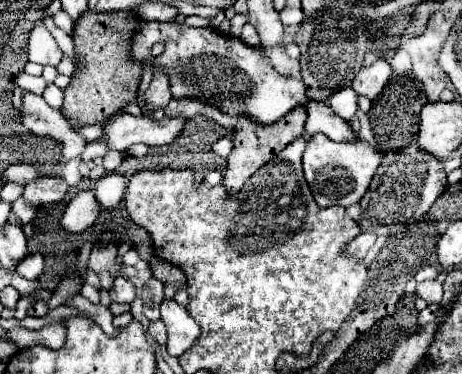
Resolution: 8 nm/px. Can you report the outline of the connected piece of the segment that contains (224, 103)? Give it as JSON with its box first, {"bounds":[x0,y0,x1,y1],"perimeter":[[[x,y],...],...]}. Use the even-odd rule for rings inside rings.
{"bounds":[129,22,355,142],"perimeter":[[[145,22],[145,26],[135,30],[129,54],[131,60],[143,68],[151,66],[153,72],[163,72],[169,78],[173,98],[203,100],[219,108],[223,114],[237,118],[245,116],[249,120],[259,120],[259,124],[273,124],[293,108],[303,106],[307,110],[305,132],[309,136],[321,132],[339,142],[355,138],[349,122],[341,120],[325,102],[313,102],[307,98],[301,80],[277,74],[261,50],[243,44],[239,38],[219,34],[213,28],[191,28],[179,22]],[[155,44],[163,44],[163,54],[151,54]]]}

